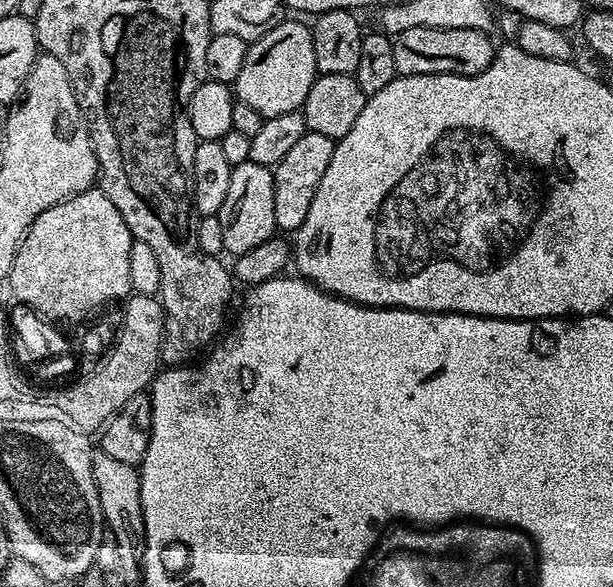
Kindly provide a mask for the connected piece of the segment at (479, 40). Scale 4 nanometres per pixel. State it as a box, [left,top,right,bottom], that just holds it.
[392,26,494,76]

